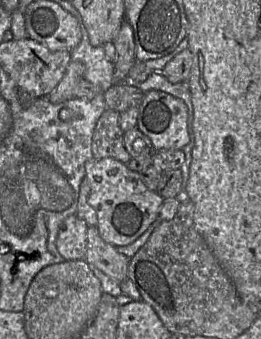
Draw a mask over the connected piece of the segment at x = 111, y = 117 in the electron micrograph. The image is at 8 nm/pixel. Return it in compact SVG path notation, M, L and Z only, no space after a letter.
M106 109L93 133L92 153L96 160L113 158L124 164L132 159L124 147L124 132L119 126L120 113Z

